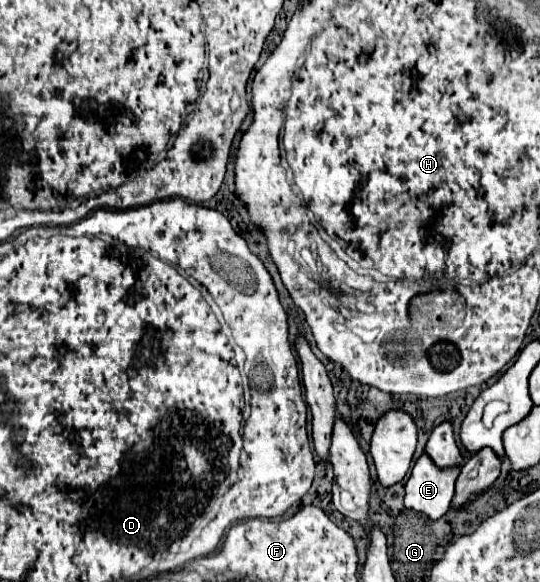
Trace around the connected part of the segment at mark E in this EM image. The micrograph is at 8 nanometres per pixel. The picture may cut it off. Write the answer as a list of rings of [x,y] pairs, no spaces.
[[[423,454],[405,484],[405,508],[425,514],[429,520],[439,520],[447,514],[455,494],[459,470],[437,470]]]

